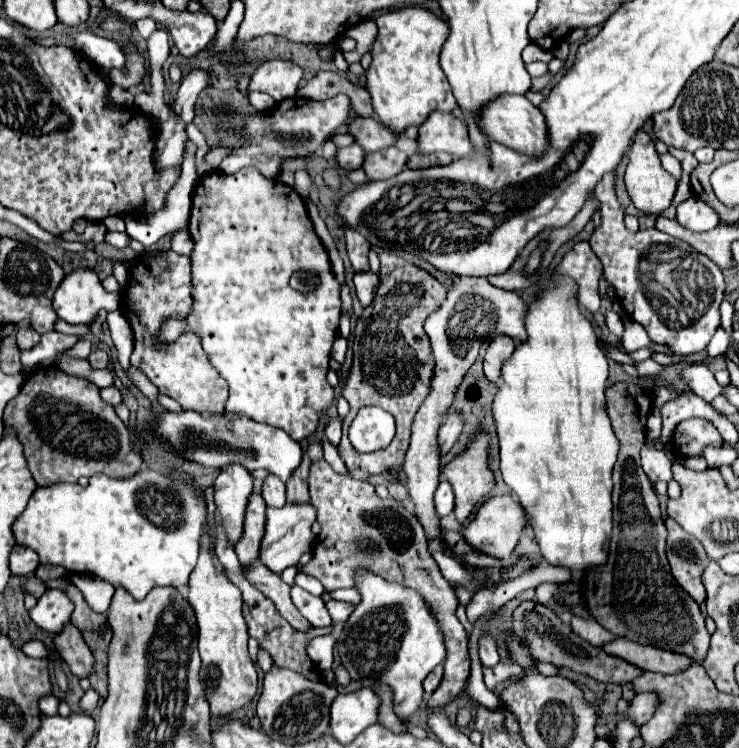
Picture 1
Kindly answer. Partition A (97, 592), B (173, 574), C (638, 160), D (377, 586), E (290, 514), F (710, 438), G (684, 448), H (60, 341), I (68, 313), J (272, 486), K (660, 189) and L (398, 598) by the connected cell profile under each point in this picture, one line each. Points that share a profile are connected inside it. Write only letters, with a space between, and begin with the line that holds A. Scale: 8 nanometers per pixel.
A
B
C K
D L
E
F G
H
I
J

